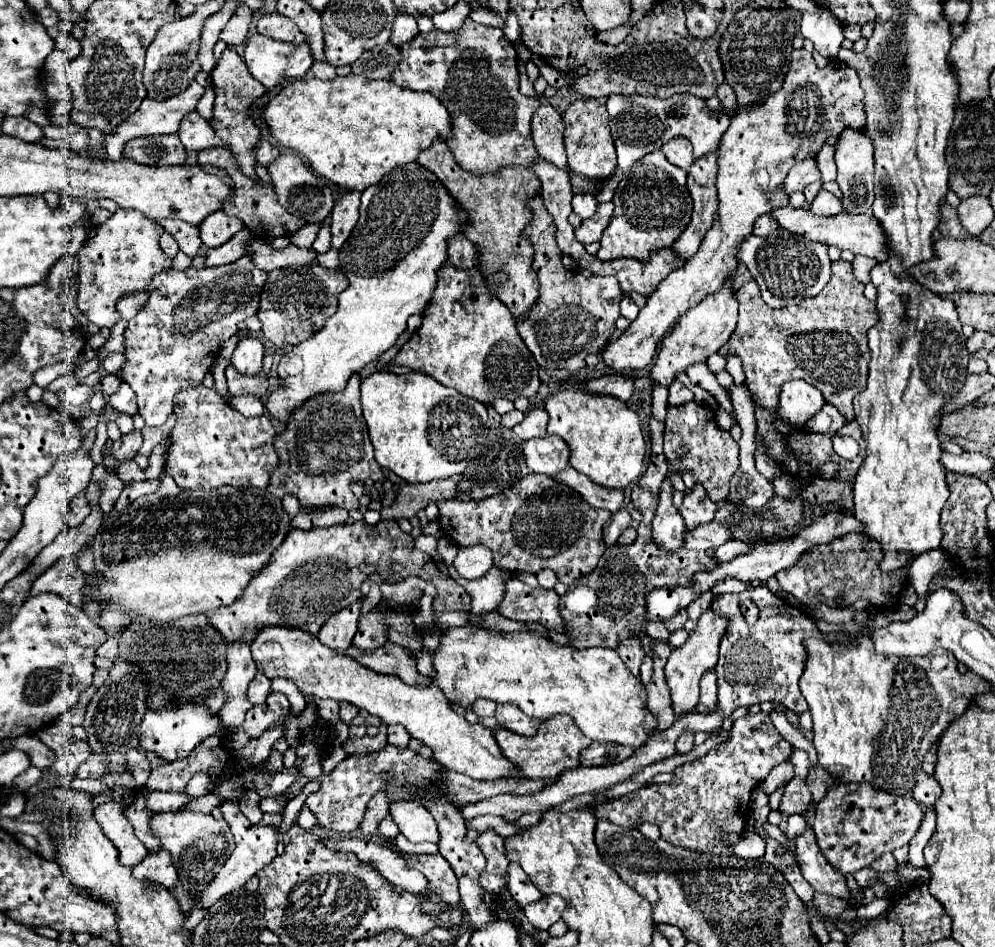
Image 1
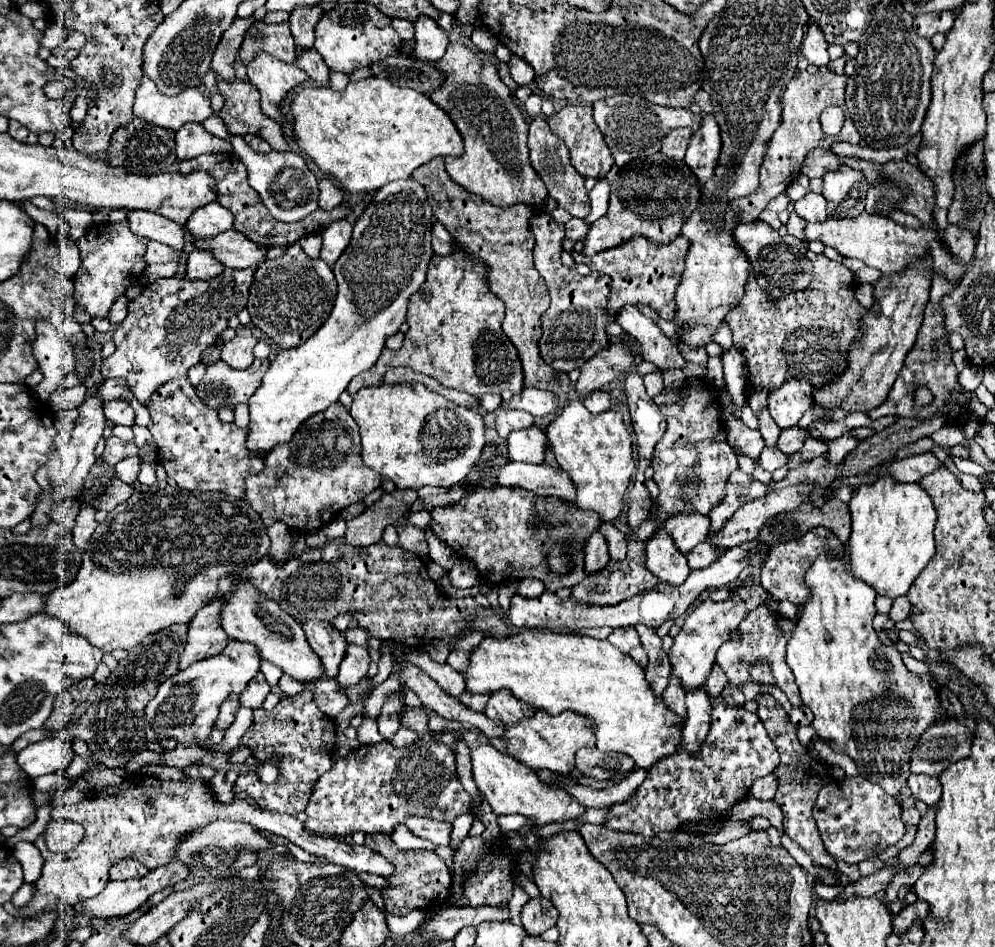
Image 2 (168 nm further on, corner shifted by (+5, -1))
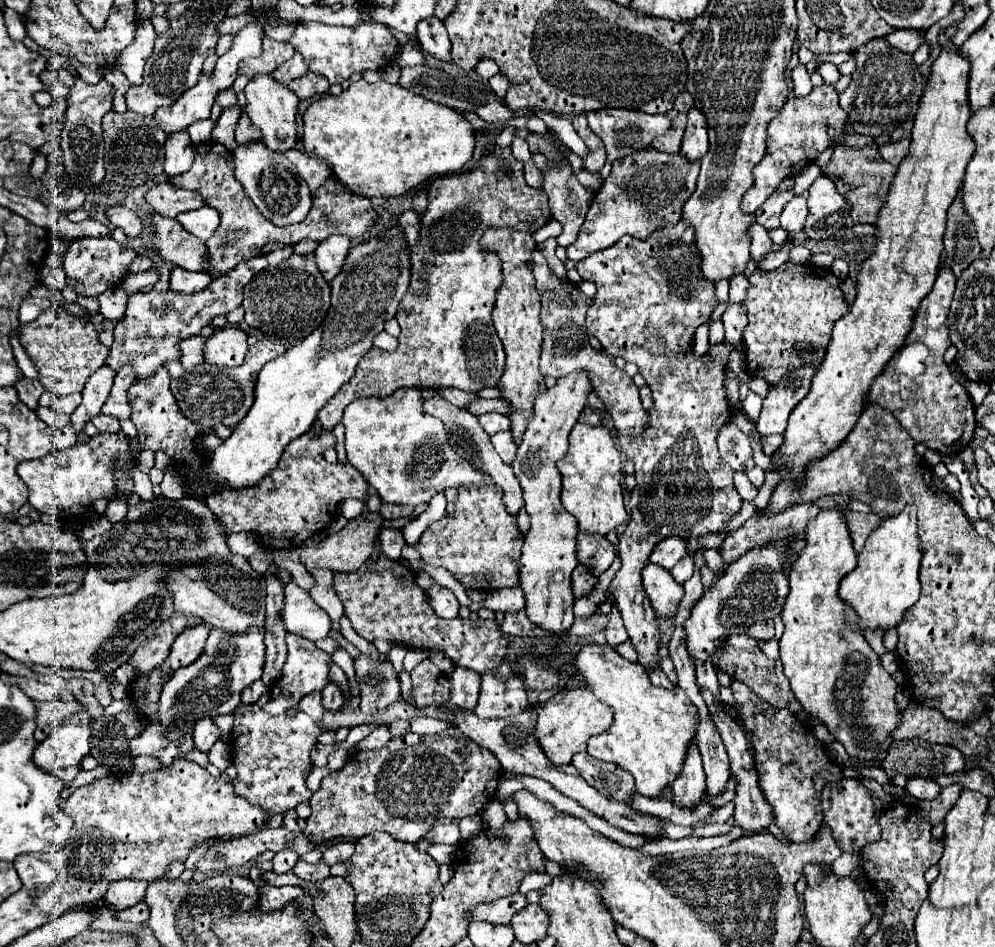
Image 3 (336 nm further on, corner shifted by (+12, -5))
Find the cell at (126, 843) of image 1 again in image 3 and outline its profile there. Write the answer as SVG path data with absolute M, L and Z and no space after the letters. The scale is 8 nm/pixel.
M120 880L108 888L104 896L104 904L116 912L126 910L144 900L146 886L148 884L144 880Z

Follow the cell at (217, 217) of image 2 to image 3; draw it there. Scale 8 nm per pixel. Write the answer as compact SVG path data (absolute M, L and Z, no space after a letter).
M208 206L190 210L190 212L182 212L176 216L176 220L184 226L184 230L188 230L192 236L196 236L200 240L208 240L208 236L212 236L212 232L220 224L218 212Z

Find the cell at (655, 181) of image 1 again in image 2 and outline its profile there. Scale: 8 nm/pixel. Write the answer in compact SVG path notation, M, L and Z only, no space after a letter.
M661 152L653 154L649 158L633 160L633 162L625 164L619 170L615 182L611 184L609 210L607 210L605 216L601 216L597 222L591 224L591 232L585 238L583 254L585 256L595 256L595 254L599 254L603 250L617 248L617 246L625 244L633 236L645 236L645 238L649 238L655 244L669 244L671 240L675 240L681 234L681 228L683 228L685 220L689 218L689 214L695 210L697 202L699 202L699 184L695 180L695 176L691 176L691 170L687 168L685 162L669 160Z

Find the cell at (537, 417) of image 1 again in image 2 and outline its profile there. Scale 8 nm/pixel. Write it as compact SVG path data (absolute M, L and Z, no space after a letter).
M499 410L497 412L497 432L501 438L507 438L515 430L525 430L535 426L535 416L521 410Z

